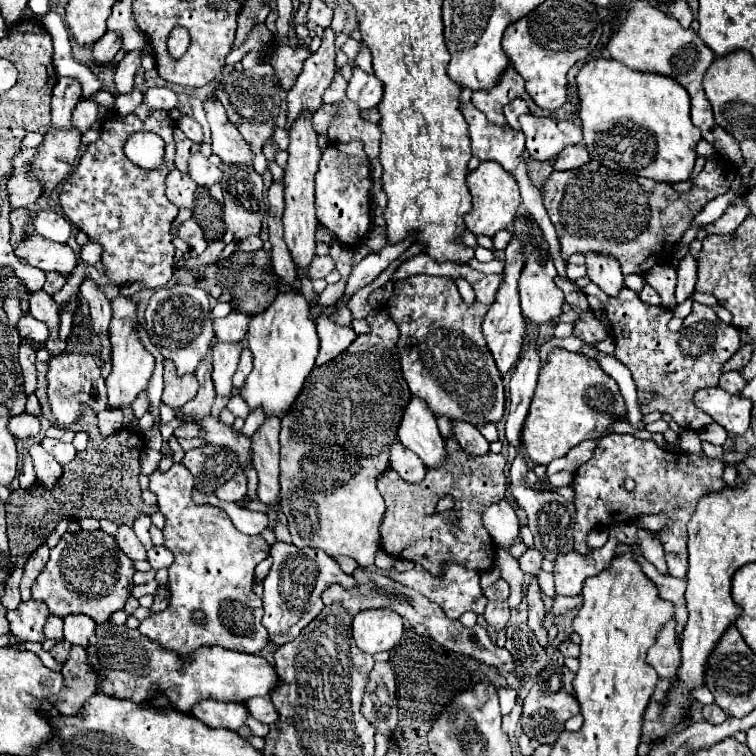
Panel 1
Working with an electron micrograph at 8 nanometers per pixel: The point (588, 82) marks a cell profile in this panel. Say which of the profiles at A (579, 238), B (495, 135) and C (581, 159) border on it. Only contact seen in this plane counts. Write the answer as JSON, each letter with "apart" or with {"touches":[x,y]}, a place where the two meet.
{"A":{"touches":[628,173]},"B":"apart","C":{"touches":[587,150]}}

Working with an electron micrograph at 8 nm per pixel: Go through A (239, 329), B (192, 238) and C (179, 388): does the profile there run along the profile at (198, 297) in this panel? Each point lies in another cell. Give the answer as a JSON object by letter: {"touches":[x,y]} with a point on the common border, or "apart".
{"A":{"touches":[212,327]},"B":"apart","C":{"touches":[176,370]}}

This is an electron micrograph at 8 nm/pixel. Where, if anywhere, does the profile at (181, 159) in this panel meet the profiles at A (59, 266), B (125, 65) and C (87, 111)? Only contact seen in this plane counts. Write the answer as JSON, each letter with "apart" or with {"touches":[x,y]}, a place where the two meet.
{"A":"apart","B":"apart","C":"apart"}

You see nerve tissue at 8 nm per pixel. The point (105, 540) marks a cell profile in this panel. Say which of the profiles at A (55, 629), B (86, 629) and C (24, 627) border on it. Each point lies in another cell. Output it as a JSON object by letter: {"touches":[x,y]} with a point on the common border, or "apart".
{"A":{"touches":[56,615]},"B":{"touches":[82,614]},"C":{"touches":[43,602]}}

